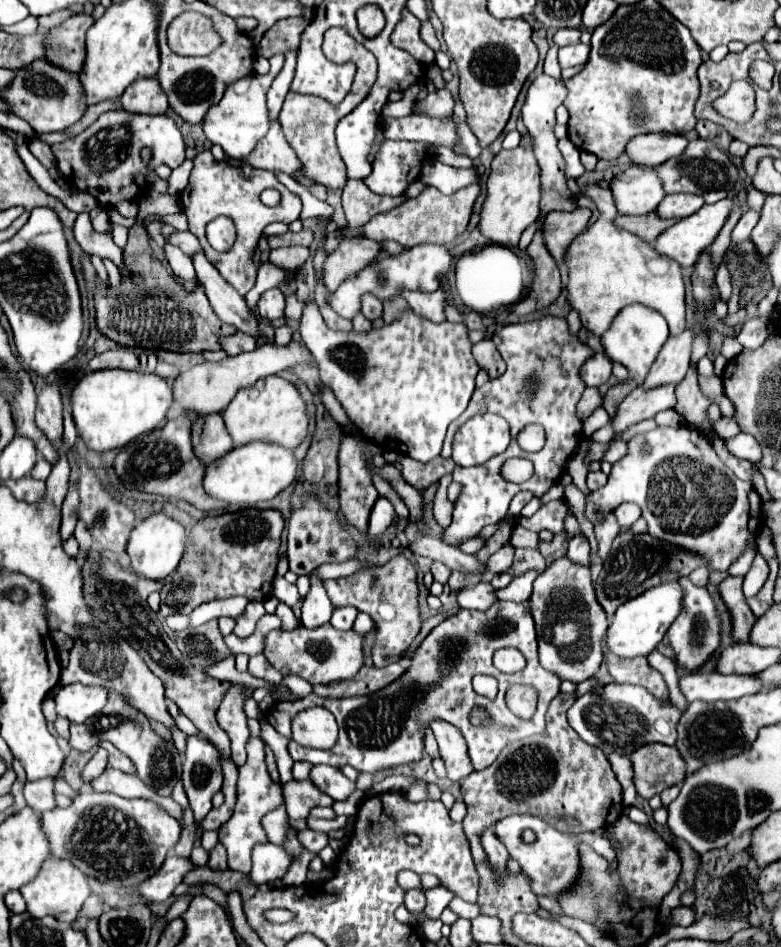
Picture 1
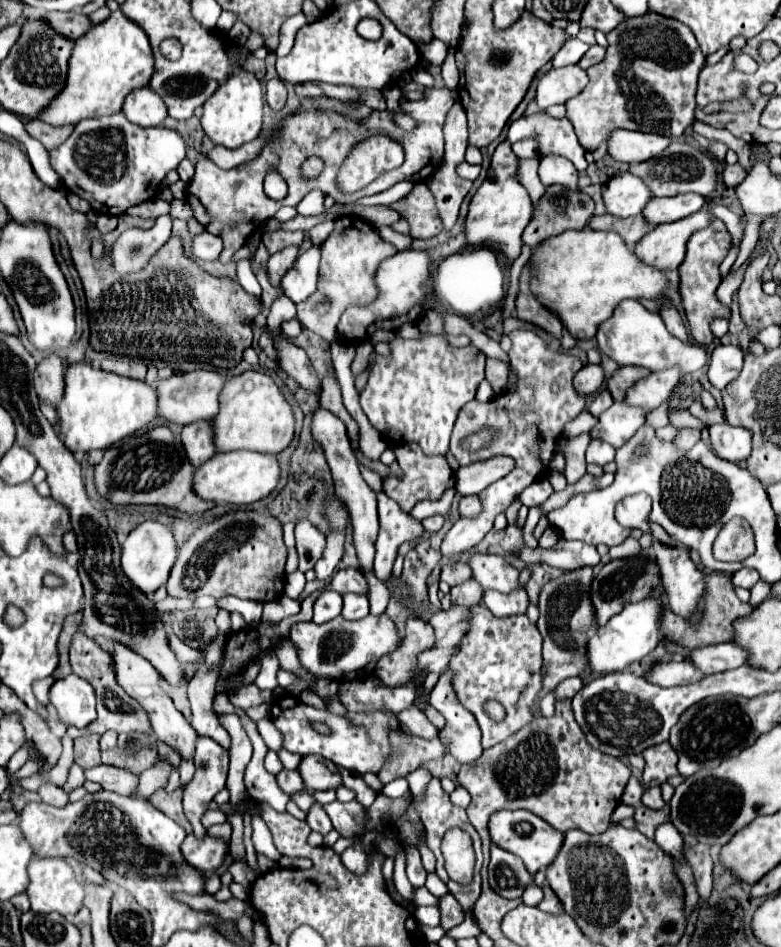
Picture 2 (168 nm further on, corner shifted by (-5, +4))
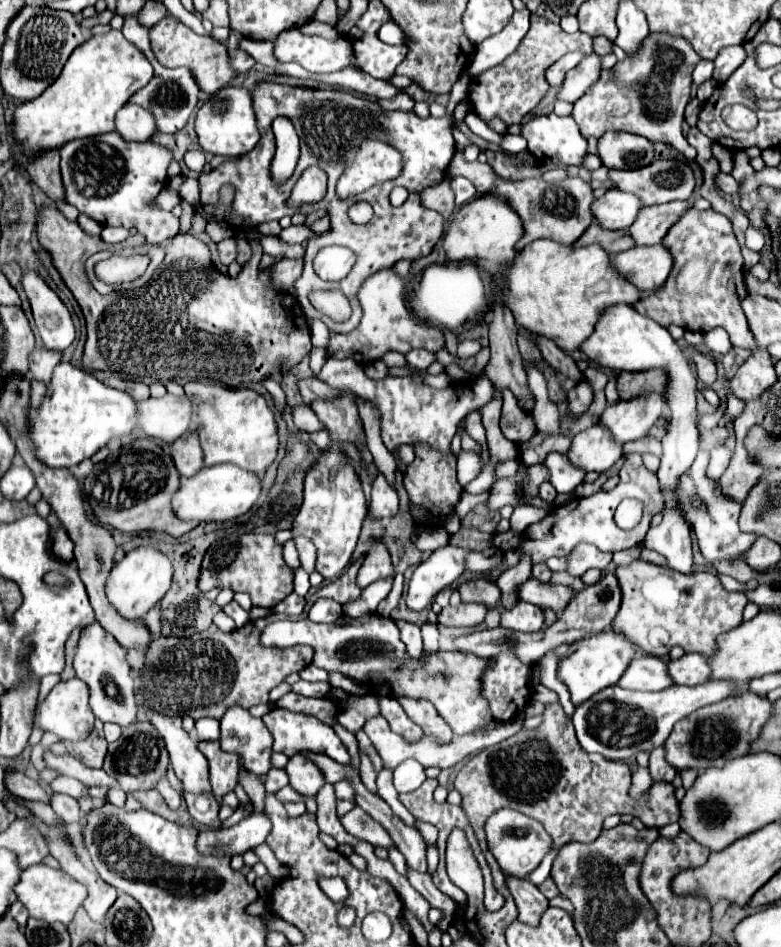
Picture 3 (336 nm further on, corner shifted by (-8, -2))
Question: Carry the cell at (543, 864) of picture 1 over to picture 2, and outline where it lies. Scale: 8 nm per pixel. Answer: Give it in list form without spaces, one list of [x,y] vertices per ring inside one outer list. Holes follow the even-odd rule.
[[[499,810],[491,816],[489,820],[489,834],[493,844],[497,844],[499,848],[517,854],[527,872],[531,876],[535,876],[541,868],[547,868],[555,862],[561,846],[563,846],[563,834],[559,830],[555,830],[551,824],[547,824],[543,818],[531,814],[529,810]]]

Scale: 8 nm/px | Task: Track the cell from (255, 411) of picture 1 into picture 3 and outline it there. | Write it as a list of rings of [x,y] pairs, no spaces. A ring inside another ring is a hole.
[[[186,382],[186,396],[192,402],[190,430],[196,432],[202,452],[204,466],[236,464],[242,470],[264,474],[274,462],[278,452],[278,434],[274,412],[266,406],[262,394],[246,388],[226,388],[220,384]]]

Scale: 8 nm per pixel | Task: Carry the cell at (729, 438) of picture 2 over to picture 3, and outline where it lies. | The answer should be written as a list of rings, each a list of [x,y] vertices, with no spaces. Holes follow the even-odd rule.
[[[720,446],[720,448],[712,450],[710,462],[708,462],[708,468],[706,468],[706,476],[712,478],[712,480],[720,478],[720,474],[726,470],[730,458],[732,458],[732,450],[728,446]]]

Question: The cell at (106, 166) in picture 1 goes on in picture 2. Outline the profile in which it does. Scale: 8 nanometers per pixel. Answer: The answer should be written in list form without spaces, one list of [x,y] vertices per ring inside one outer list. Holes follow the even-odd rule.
[[[119,112],[113,116],[81,120],[73,134],[49,154],[51,166],[57,170],[67,190],[89,200],[97,214],[121,216],[129,206],[155,198],[159,184],[169,170],[179,166],[185,152],[187,144],[179,130],[163,124],[141,128]]]

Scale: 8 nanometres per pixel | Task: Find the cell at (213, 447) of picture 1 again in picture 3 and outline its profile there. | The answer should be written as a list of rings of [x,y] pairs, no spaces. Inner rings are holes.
[[[186,432],[176,442],[172,442],[170,456],[182,478],[190,478],[192,474],[200,472],[204,466],[200,442],[198,442],[196,434],[192,434],[192,432]]]

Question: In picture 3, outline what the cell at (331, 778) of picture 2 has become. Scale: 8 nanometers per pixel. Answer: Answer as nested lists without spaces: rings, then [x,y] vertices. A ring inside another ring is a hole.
[[[300,754],[290,756],[284,770],[288,774],[290,786],[302,796],[316,796],[320,786],[324,786],[324,778],[322,778],[320,770],[316,766],[312,766],[312,762],[308,762],[308,758],[304,758]]]

